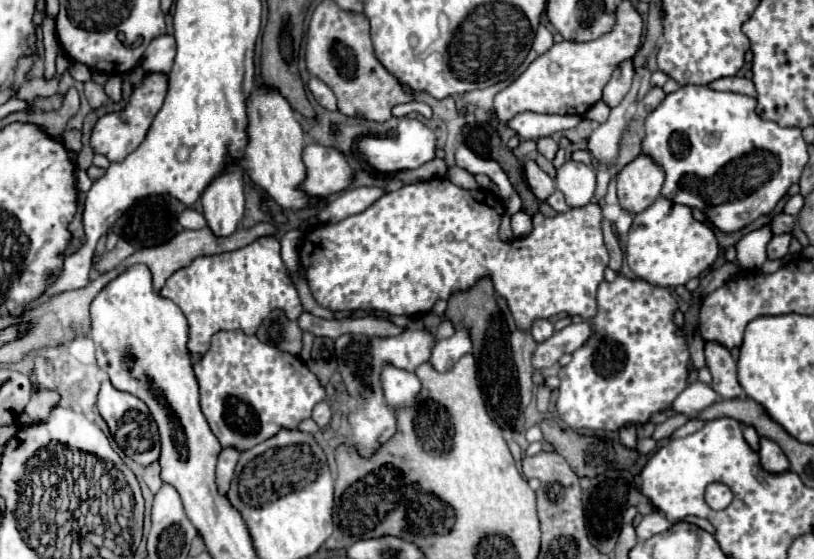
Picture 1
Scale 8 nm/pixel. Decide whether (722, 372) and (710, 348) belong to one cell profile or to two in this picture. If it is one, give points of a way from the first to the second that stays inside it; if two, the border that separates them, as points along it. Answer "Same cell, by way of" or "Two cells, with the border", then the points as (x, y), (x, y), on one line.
Same cell, by way of (712, 361)

